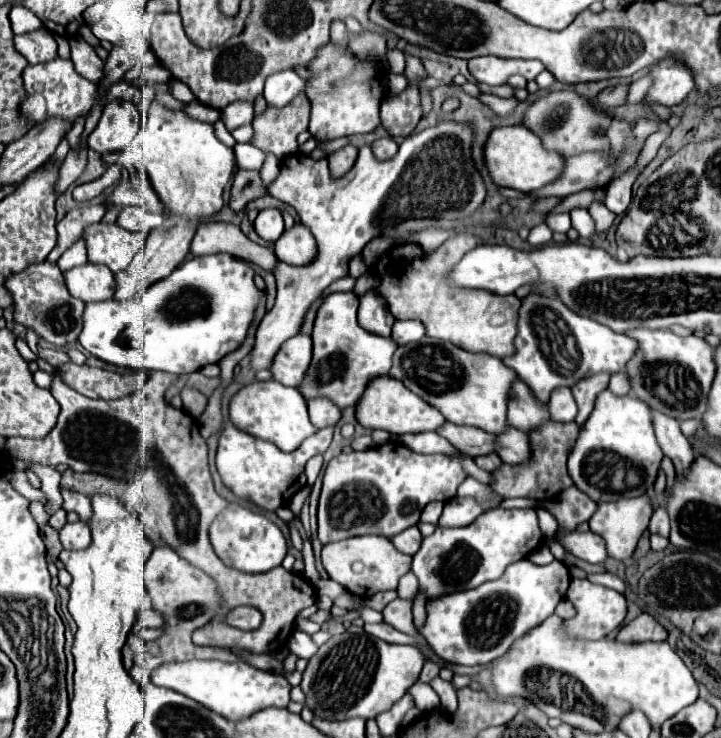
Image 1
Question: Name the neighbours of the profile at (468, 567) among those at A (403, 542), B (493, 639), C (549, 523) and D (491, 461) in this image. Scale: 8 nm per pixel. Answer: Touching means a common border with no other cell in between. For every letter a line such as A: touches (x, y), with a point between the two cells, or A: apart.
A: touches (419, 546)
B: touches (478, 585)
C: touches (538, 523)
D: apart

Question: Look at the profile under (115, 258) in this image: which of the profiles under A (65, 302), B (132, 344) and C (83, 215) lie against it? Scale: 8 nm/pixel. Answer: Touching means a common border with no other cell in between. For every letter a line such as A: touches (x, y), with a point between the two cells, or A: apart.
A: apart
B: apart
C: touches (90, 226)

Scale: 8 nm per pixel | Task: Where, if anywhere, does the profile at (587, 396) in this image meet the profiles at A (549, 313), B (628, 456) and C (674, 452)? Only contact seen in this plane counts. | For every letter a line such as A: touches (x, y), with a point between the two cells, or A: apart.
A: touches (591, 375)
B: touches (593, 406)
C: apart

